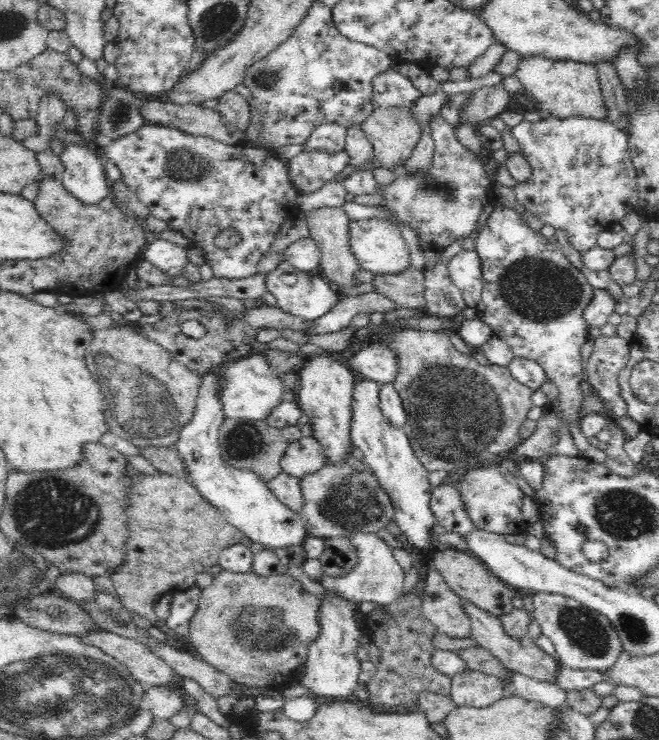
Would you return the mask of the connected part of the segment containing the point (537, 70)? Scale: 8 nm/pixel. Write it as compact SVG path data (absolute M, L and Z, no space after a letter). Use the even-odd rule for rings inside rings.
M522 56L514 76L522 82L522 88L540 102L540 110L550 110L550 114L556 118L608 118L598 70L594 64L574 60L550 60L542 56Z

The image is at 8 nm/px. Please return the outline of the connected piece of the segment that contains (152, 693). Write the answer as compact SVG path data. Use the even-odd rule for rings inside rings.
M148 686L144 690L144 702L146 708L154 714L158 720L170 720L172 716L182 714L182 706L186 704L186 698L178 690L168 690L168 686Z

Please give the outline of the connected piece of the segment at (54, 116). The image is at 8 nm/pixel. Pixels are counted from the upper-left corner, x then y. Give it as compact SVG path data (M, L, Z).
M48 92L46 96L40 98L40 112L36 116L38 122L38 134L32 138L26 138L22 144L24 148L30 148L34 152L44 152L50 150L48 148L48 140L54 138L54 126L58 122L62 122L62 116L66 114L68 106L66 102L62 102L62 98L58 94Z

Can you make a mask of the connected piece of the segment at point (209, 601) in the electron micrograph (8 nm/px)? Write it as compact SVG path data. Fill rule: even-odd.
M222 570L214 576L212 584L202 590L198 612L192 616L188 628L188 640L204 662L226 674L232 682L248 688L270 690L272 694L282 694L292 682L296 682L298 668L308 662L310 644L320 634L318 610L320 598L306 590L300 580L290 578L288 574L264 578L252 572L236 574L232 570Z

